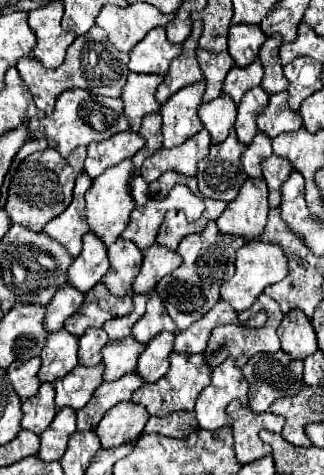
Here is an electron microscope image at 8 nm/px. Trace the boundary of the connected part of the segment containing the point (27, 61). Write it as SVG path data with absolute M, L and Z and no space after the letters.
M92 27L86 35L76 37L76 41L70 45L66 59L60 67L56 69L46 69L38 59L34 57L22 57L16 65L16 69L20 71L20 77L24 79L24 83L28 85L34 103L38 109L42 109L46 115L52 113L54 109L54 101L56 97L66 91L66 89L86 89L86 91L94 91L94 95L104 95L104 97L120 97L122 95L122 87L126 85L126 77L128 77L128 53L118 51L104 29L100 27Z

